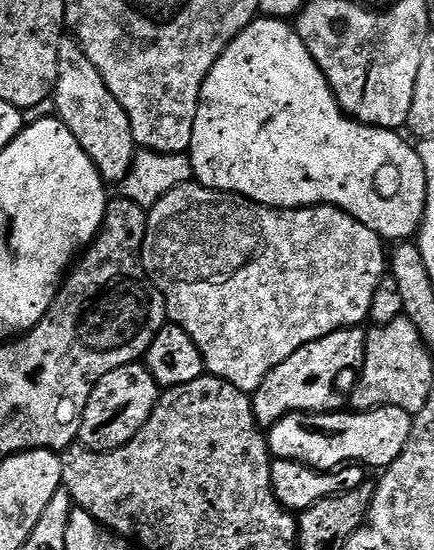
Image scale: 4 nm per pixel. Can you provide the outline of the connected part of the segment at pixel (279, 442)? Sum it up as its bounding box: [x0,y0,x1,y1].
[267,406,413,472]

